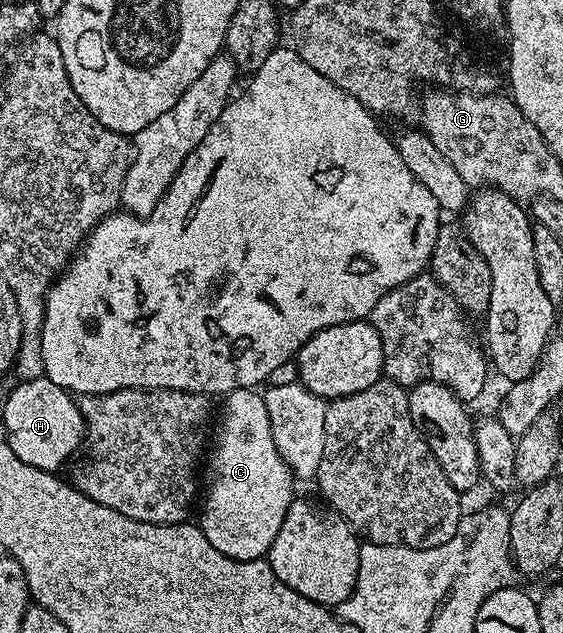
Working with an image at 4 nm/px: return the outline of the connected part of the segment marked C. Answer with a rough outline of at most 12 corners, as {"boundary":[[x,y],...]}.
{"boundary":[[223,398],[198,528],[267,558],[294,498],[266,403]]}

